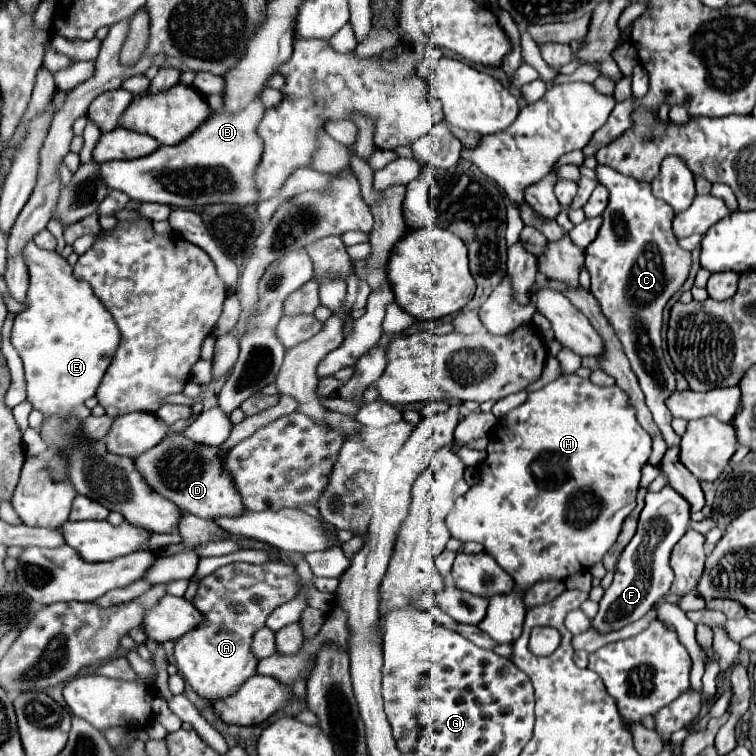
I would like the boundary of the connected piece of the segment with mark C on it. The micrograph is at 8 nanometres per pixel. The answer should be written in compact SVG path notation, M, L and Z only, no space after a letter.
M597 166L595 172L599 184L609 190L609 204L603 212L603 224L595 242L585 248L591 292L623 344L623 352L639 378L647 406L667 446L675 446L679 444L679 436L671 428L673 416L665 404L671 392L675 392L675 376L663 356L661 324L663 308L689 276L691 252L677 244L671 228L675 212L651 194L651 184L623 176L609 166Z

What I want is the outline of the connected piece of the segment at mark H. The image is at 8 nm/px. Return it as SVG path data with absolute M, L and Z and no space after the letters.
M577 374L561 376L545 388L531 392L527 402L511 410L495 428L487 458L477 468L479 482L455 500L445 524L451 538L481 542L497 564L513 578L515 588L505 596L493 596L489 610L479 628L499 644L511 644L521 634L525 604L523 594L543 580L565 580L567 576L587 570L601 562L605 552L615 544L623 520L635 504L641 468L651 454L651 438L637 422L629 396L617 386L601 388Z

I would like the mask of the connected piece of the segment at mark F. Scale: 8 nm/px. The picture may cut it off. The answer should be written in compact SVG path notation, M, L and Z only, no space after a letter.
M669 484L663 486L659 492L647 492L637 534L623 550L613 584L605 590L599 602L599 612L593 620L593 626L599 632L619 630L625 624L631 624L643 618L657 600L665 598L673 582L669 554L689 526L689 508L691 508L689 502L679 492L675 492Z

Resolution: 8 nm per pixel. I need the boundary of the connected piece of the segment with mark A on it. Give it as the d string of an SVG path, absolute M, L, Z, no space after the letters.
M283 562L229 564L199 582L193 604L203 614L203 624L181 636L175 644L175 664L179 674L197 696L215 704L235 694L241 684L255 674L257 658L251 654L251 640L265 626L267 616L281 604L297 596L301 578Z

